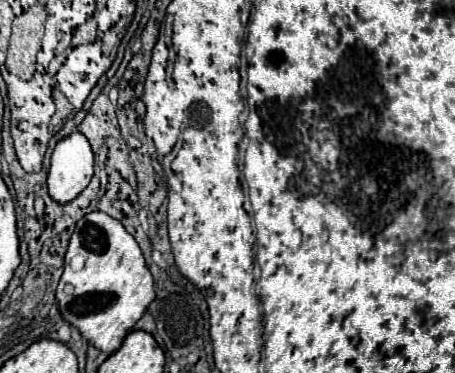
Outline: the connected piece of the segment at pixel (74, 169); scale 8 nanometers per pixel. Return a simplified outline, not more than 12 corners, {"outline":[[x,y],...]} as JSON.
{"outline":[[88,139],[58,141],[48,169],[56,203],[74,201],[94,175]]}

